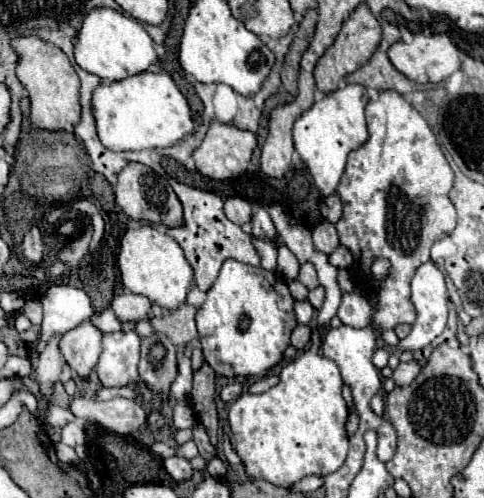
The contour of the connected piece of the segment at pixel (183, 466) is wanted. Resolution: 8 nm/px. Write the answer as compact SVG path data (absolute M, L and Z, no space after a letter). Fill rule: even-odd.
M179 456L167 458L167 460L163 460L163 466L175 482L183 482L193 476L193 468L191 468L189 460L185 460L185 458L179 458Z

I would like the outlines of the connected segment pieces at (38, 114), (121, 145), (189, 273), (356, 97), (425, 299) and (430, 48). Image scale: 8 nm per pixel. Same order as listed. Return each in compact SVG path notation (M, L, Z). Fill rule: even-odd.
M21 36L11 42L11 46L19 54L17 64L17 78L25 86L31 98L31 122L41 130L69 130L77 126L81 120L81 104L79 104L79 90L81 82L77 72L73 70L69 58L63 54L61 48L43 42L37 36Z
M143 72L111 84L101 82L93 92L93 112L99 140L105 148L115 152L169 148L195 130L185 96L165 72Z
M143 224L141 228L129 228L121 240L117 262L121 270L121 280L125 288L133 294L147 296L153 304L165 310L177 310L181 308L181 304L187 302L189 286L193 284L193 268L185 260L179 244L165 232L159 232L149 224Z
M347 84L341 90L323 94L307 112L301 114L301 118L293 126L295 150L299 152L309 174L313 176L313 182L319 188L321 196L331 196L337 192L337 184L347 164L347 154L361 148L369 138L365 122L367 102L369 96L363 86Z
M427 262L427 264L423 264L423 266L417 268L415 278L411 282L411 300L413 300L413 304L417 308L417 320L413 322L411 334L407 338L399 340L397 346L401 350L415 352L415 350L421 350L421 348L429 346L437 336L441 336L441 332L445 330L445 324L447 324L447 312L449 312L447 302L449 302L449 298L447 298L445 278L439 272L439 268L435 266L435 262Z
M415 34L413 42L407 44L407 42L395 42L391 48L389 48L389 60L393 62L393 66L405 74L409 80L413 82L421 82L421 84L427 84L427 82L443 82L445 78L449 78L453 72L459 70L461 62L459 62L459 50L457 46L449 40L447 34Z

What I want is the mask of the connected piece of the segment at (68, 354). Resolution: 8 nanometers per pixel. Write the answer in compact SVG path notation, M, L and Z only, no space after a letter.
M83 322L61 336L59 350L69 368L87 382L101 354L101 332L93 324Z

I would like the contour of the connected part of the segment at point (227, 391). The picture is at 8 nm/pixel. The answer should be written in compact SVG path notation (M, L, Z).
M237 378L235 382L227 384L227 386L221 390L221 400L223 400L223 402L235 400L235 398L243 392L243 384L245 384L245 378Z

